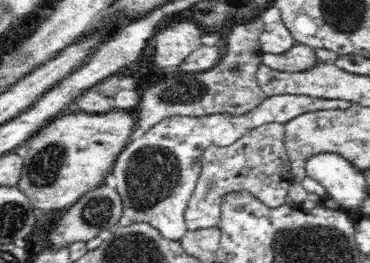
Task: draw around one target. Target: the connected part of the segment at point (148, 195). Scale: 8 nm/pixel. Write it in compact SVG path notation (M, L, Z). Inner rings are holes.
M275 96L267 97L264 104L242 116L216 114L203 117L175 116L164 119L146 131L147 133L138 137L133 136L124 150L118 154L112 166L110 182L121 197L123 216L134 223L148 223L157 229L164 239L179 241L188 231L184 222L184 213L201 170L202 154L207 148L228 147L252 129L265 123L286 124L304 113L348 109L352 104L342 99Z

